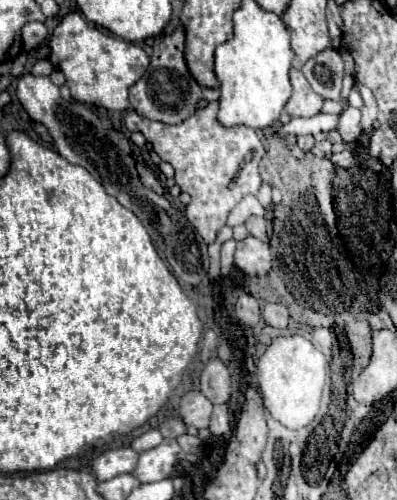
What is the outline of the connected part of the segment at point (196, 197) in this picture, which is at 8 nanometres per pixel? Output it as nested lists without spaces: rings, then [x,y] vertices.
[[[208,103],[204,109],[196,111],[192,117],[178,125],[150,121],[146,117],[140,117],[136,111],[128,111],[124,117],[126,129],[130,133],[142,133],[152,149],[160,155],[160,159],[168,161],[174,167],[176,185],[192,197],[186,207],[186,217],[208,245],[216,241],[216,235],[226,225],[226,217],[234,209],[234,205],[246,194],[256,195],[262,185],[258,165],[263,149],[263,134],[244,125],[226,129],[218,123],[216,113],[218,103]]]

